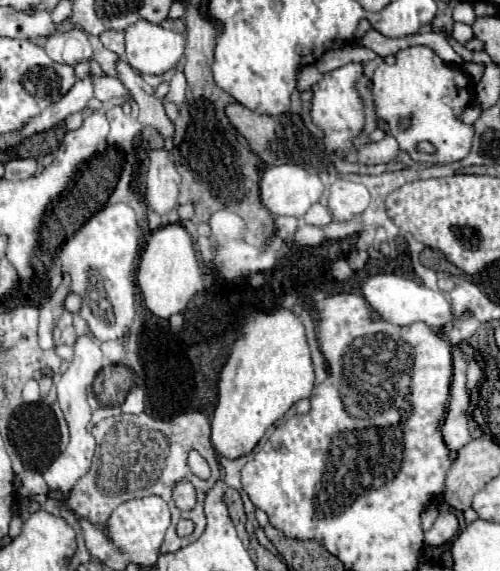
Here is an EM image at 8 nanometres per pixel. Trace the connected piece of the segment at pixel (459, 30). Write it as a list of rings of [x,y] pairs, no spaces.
[[[455,24],[451,36],[453,36],[457,42],[465,44],[465,42],[469,42],[469,40],[473,38],[473,30],[471,30],[471,26],[467,26],[467,24]]]

